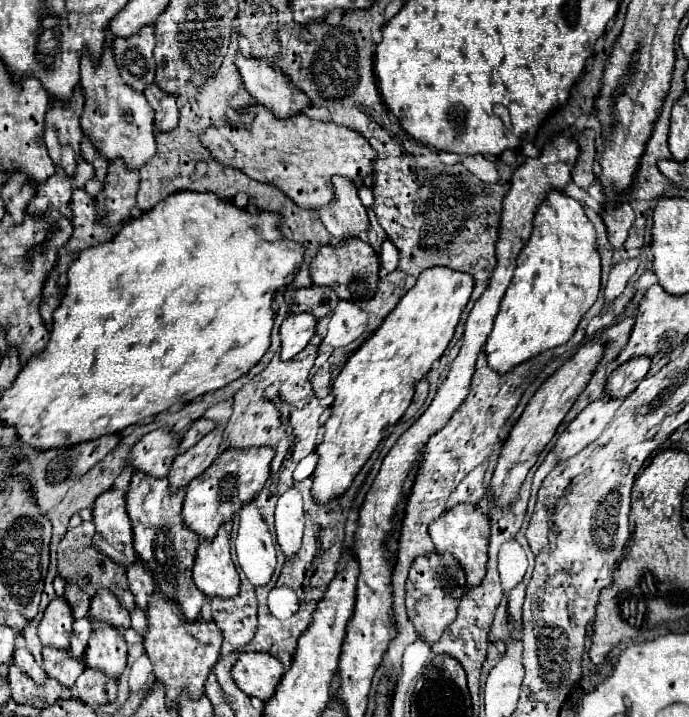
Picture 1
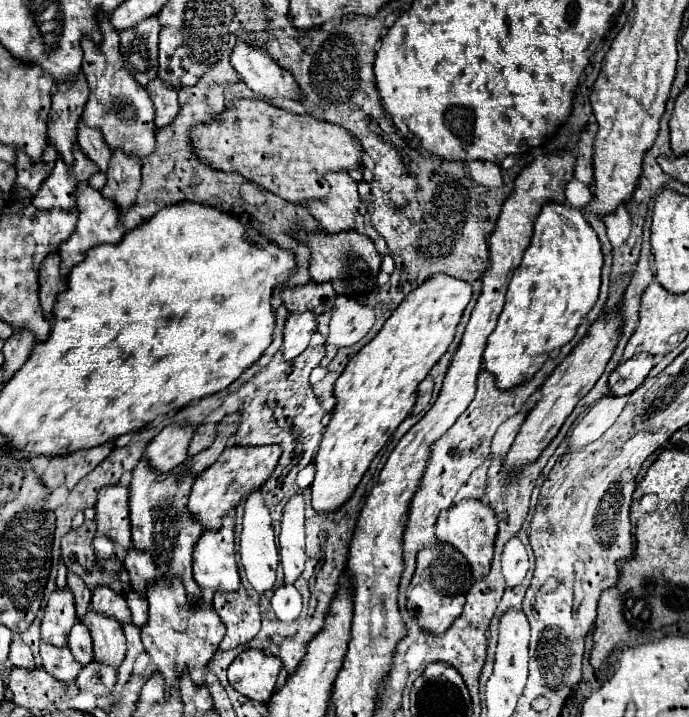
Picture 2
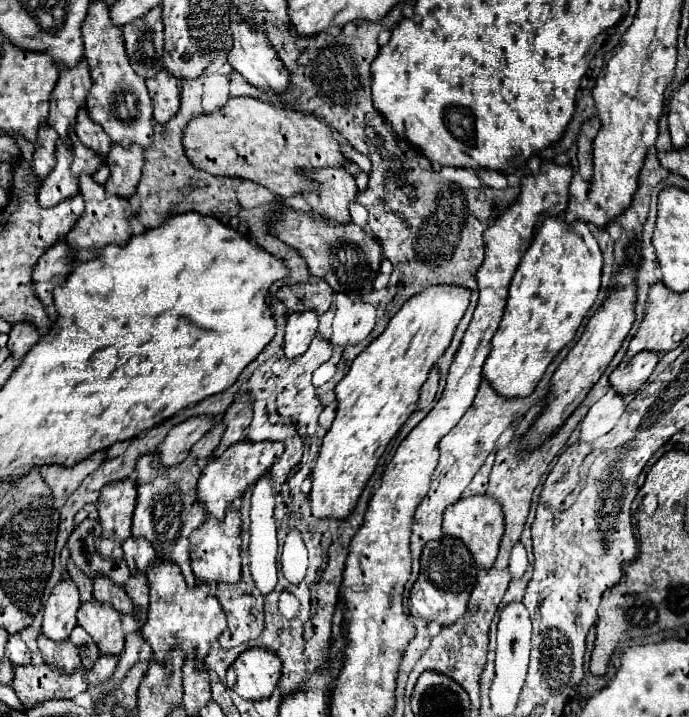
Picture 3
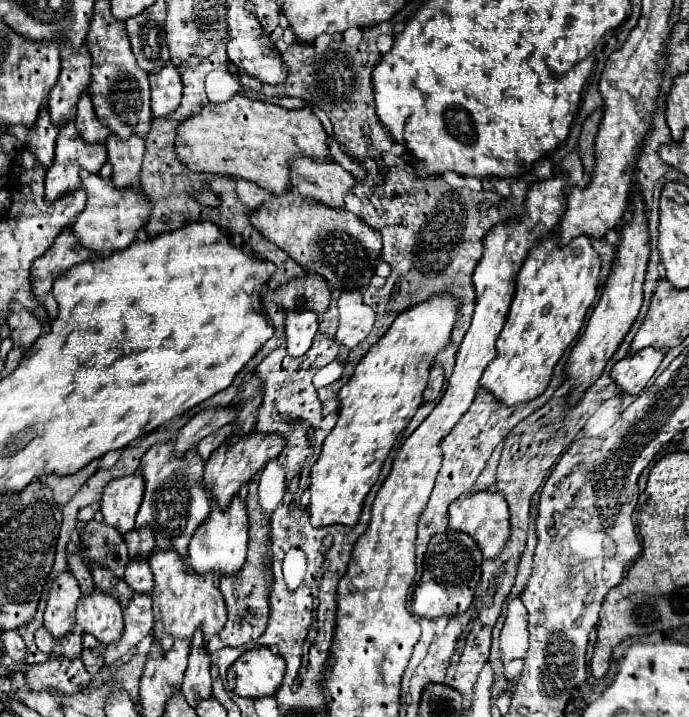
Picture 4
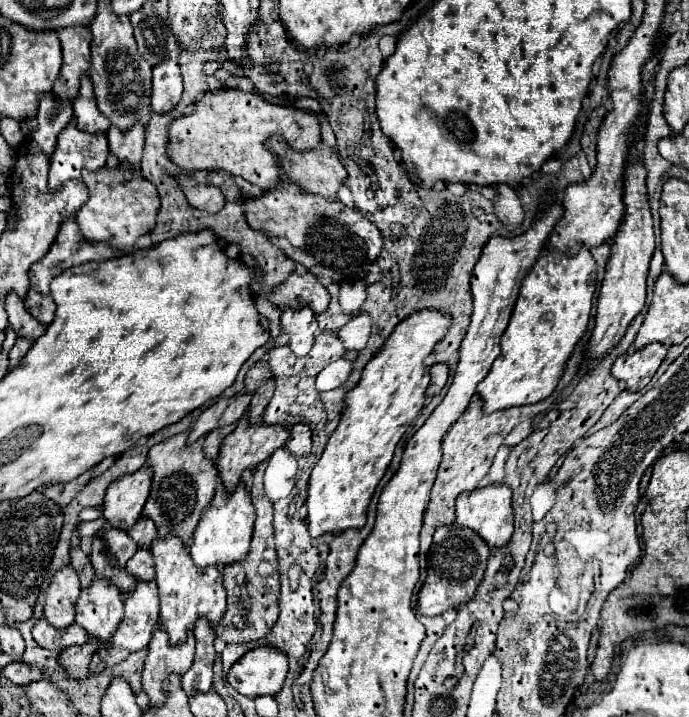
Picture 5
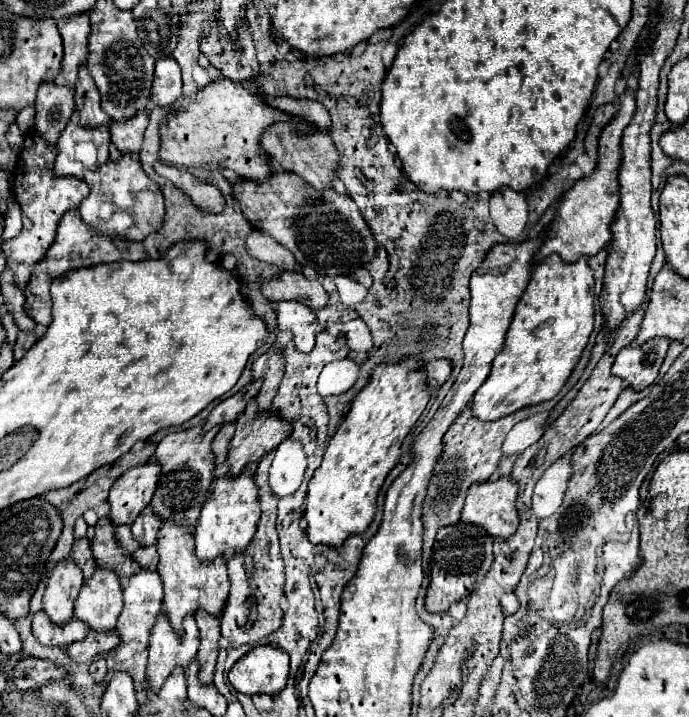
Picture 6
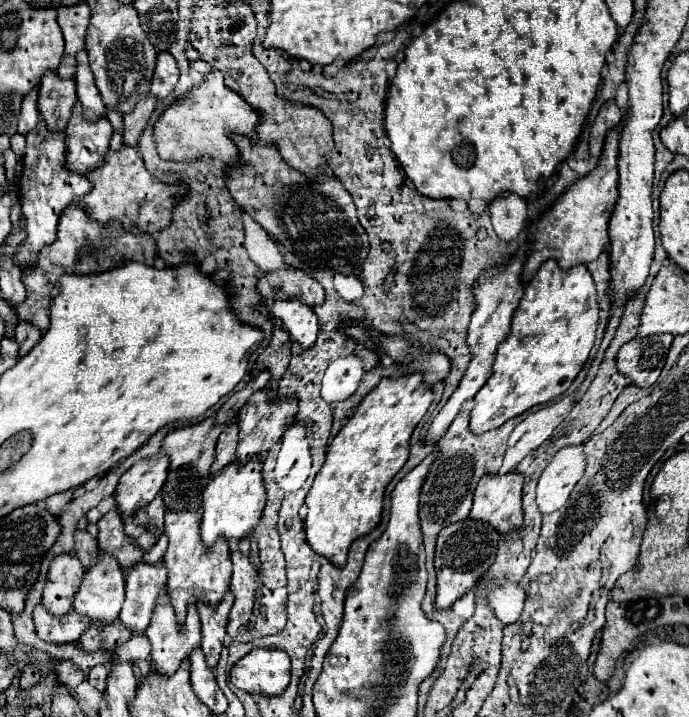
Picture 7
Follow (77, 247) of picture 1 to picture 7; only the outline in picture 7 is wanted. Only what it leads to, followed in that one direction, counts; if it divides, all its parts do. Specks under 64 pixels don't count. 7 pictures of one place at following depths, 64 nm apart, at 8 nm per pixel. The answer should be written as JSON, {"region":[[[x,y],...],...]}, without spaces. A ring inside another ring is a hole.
{"region":[[[122,146],[118,152],[108,152],[104,164],[96,170],[90,170],[86,178],[92,184],[92,190],[84,196],[84,210],[86,214],[100,222],[108,224],[112,220],[120,222],[124,230],[140,230],[142,234],[158,234],[164,226],[170,224],[174,196],[186,192],[178,186],[166,186],[156,180],[142,162],[142,154],[138,148]]]}

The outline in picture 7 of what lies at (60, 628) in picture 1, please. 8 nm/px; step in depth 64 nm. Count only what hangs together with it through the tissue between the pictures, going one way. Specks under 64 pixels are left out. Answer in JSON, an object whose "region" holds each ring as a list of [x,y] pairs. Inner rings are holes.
{"region":[[[60,554],[52,560],[48,580],[44,586],[42,606],[56,618],[72,612],[74,596],[84,578],[80,560],[72,554]]]}

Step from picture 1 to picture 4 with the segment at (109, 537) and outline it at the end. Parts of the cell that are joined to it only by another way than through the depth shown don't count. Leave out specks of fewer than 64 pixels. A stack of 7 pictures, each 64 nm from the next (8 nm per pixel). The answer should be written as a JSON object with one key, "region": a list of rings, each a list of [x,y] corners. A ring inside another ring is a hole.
{"region":[[[140,474],[112,480],[102,494],[100,512],[104,524],[116,528],[120,534],[134,530],[134,518],[144,494],[144,480]]]}

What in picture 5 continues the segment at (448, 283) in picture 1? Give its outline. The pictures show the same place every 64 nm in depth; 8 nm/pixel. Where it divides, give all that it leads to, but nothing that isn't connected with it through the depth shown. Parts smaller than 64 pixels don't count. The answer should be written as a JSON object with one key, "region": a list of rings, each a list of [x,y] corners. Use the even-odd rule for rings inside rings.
{"region":[[[424,308],[424,312],[414,312],[414,316],[404,318],[364,366],[360,382],[346,392],[340,424],[328,438],[310,474],[306,520],[312,536],[326,532],[338,534],[346,528],[364,526],[370,498],[392,460],[394,448],[426,402],[424,392],[430,384],[430,374],[424,358],[434,352],[450,324],[452,316],[448,316],[448,312],[436,312],[434,308]]]}

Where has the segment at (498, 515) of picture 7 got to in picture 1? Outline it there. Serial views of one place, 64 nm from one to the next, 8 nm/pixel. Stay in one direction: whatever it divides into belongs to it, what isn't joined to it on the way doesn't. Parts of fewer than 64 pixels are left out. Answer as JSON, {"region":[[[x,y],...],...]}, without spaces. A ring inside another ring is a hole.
{"region":[[[458,504],[456,508],[444,512],[438,520],[434,520],[428,528],[430,538],[434,542],[434,548],[438,554],[452,554],[458,564],[464,568],[466,574],[466,586],[474,588],[480,584],[486,576],[486,560],[488,560],[488,536],[490,536],[490,524],[488,516],[480,512],[478,506],[472,504]]]}

